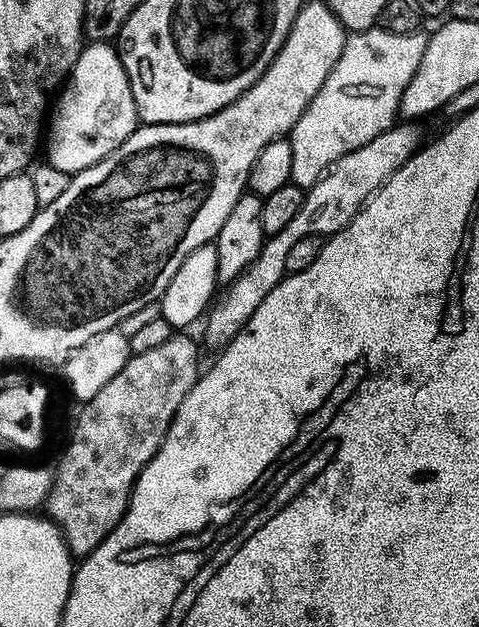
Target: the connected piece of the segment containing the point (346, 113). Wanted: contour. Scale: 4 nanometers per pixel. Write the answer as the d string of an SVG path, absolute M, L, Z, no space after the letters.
M372 28L347 34L341 56L329 72L325 84L313 96L305 112L289 131L293 164L290 181L297 186L311 186L345 152L369 144L373 136L381 136L400 117L401 96L421 64L428 35L422 32L394 34Z

